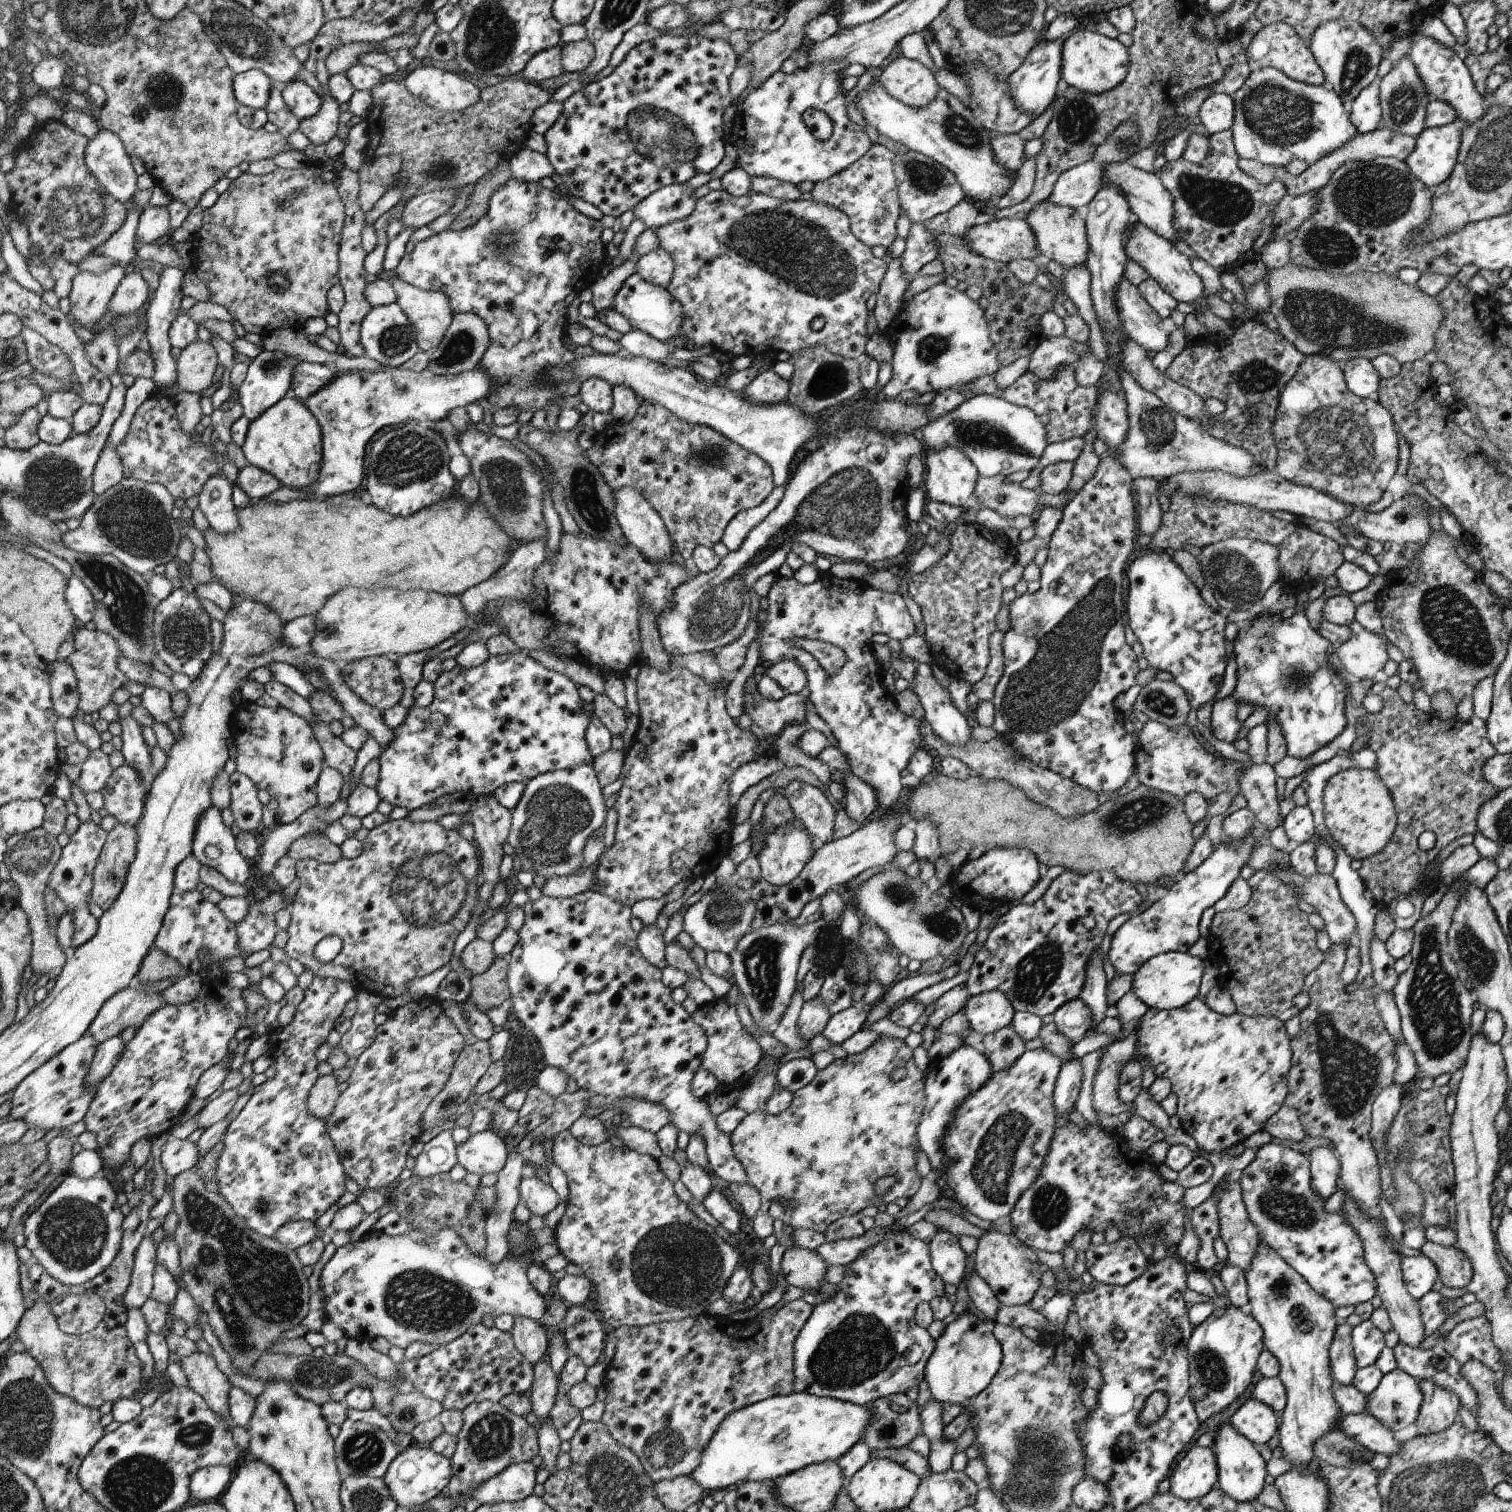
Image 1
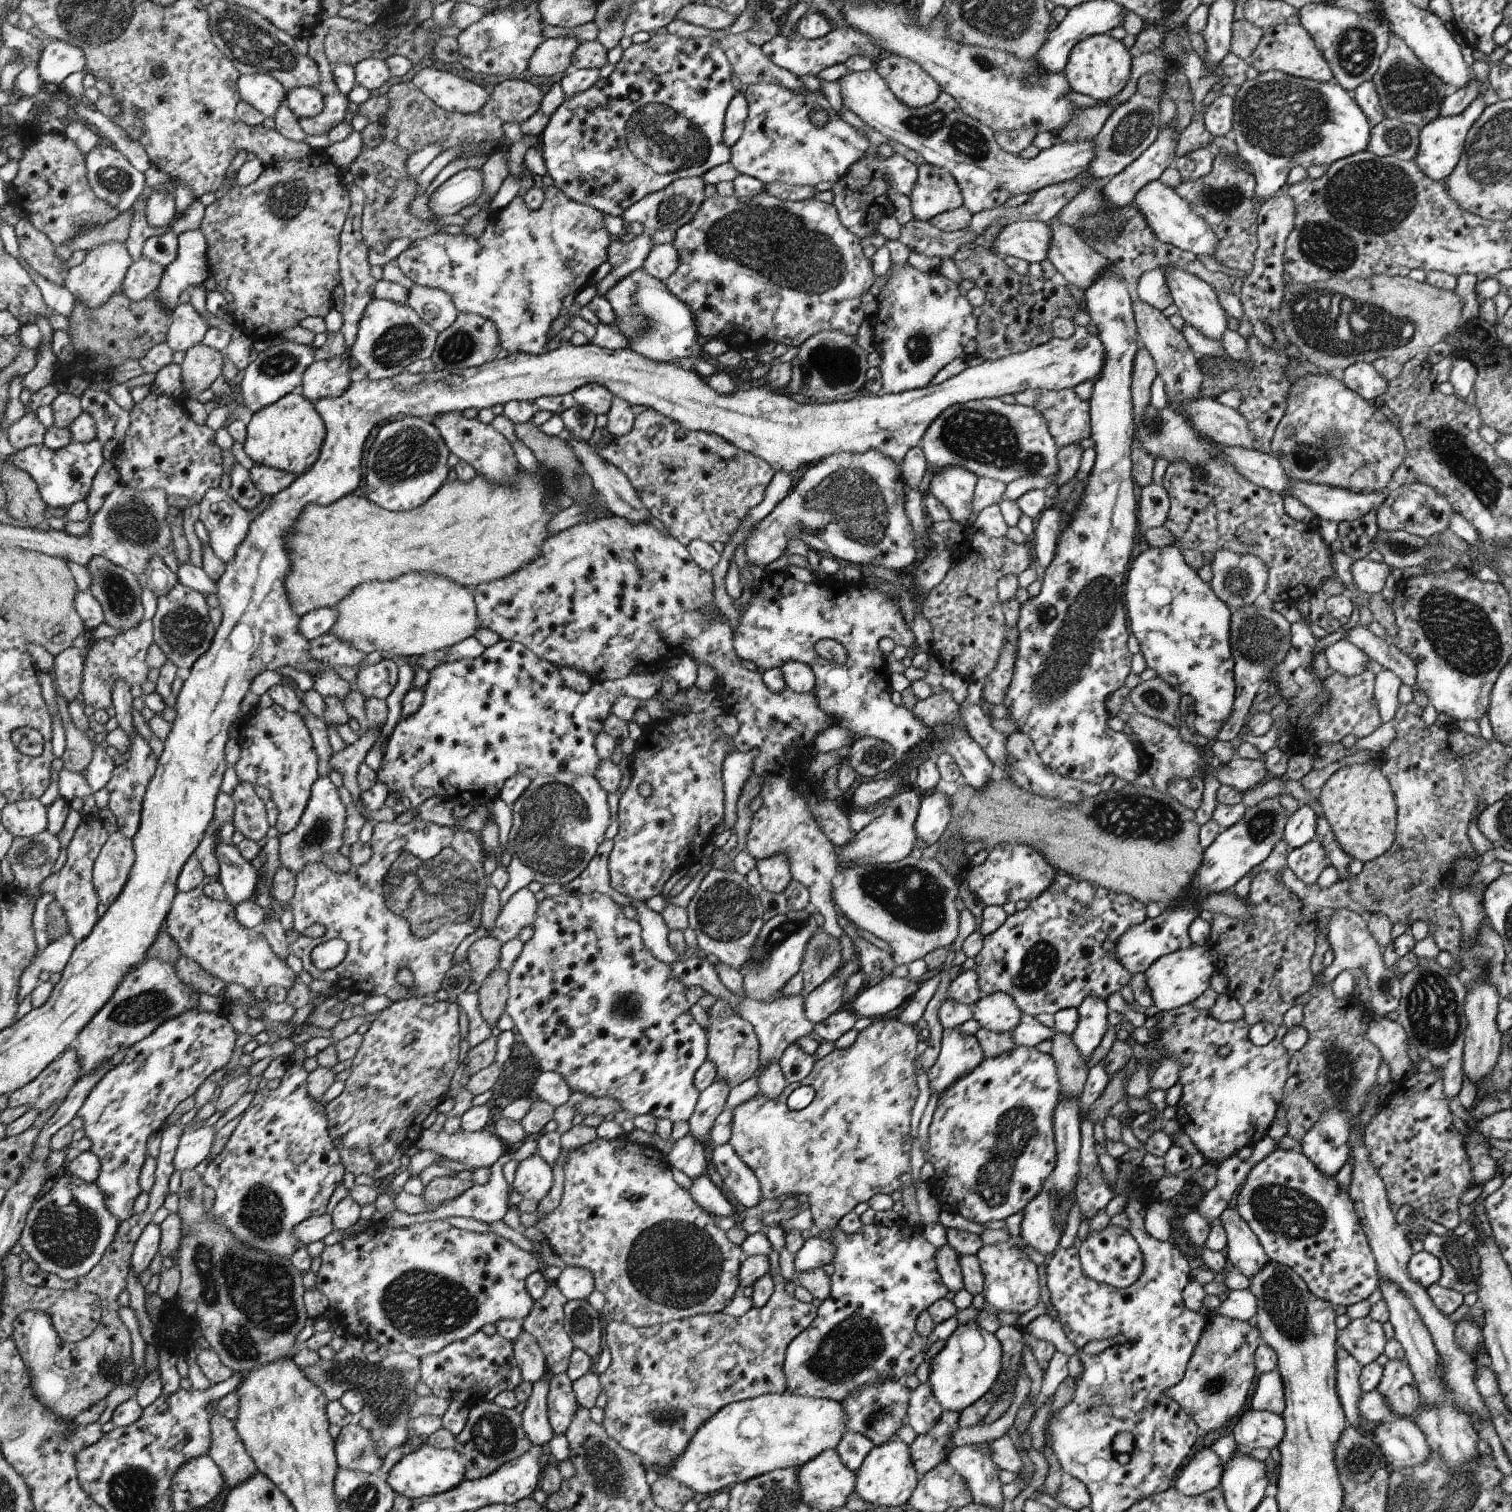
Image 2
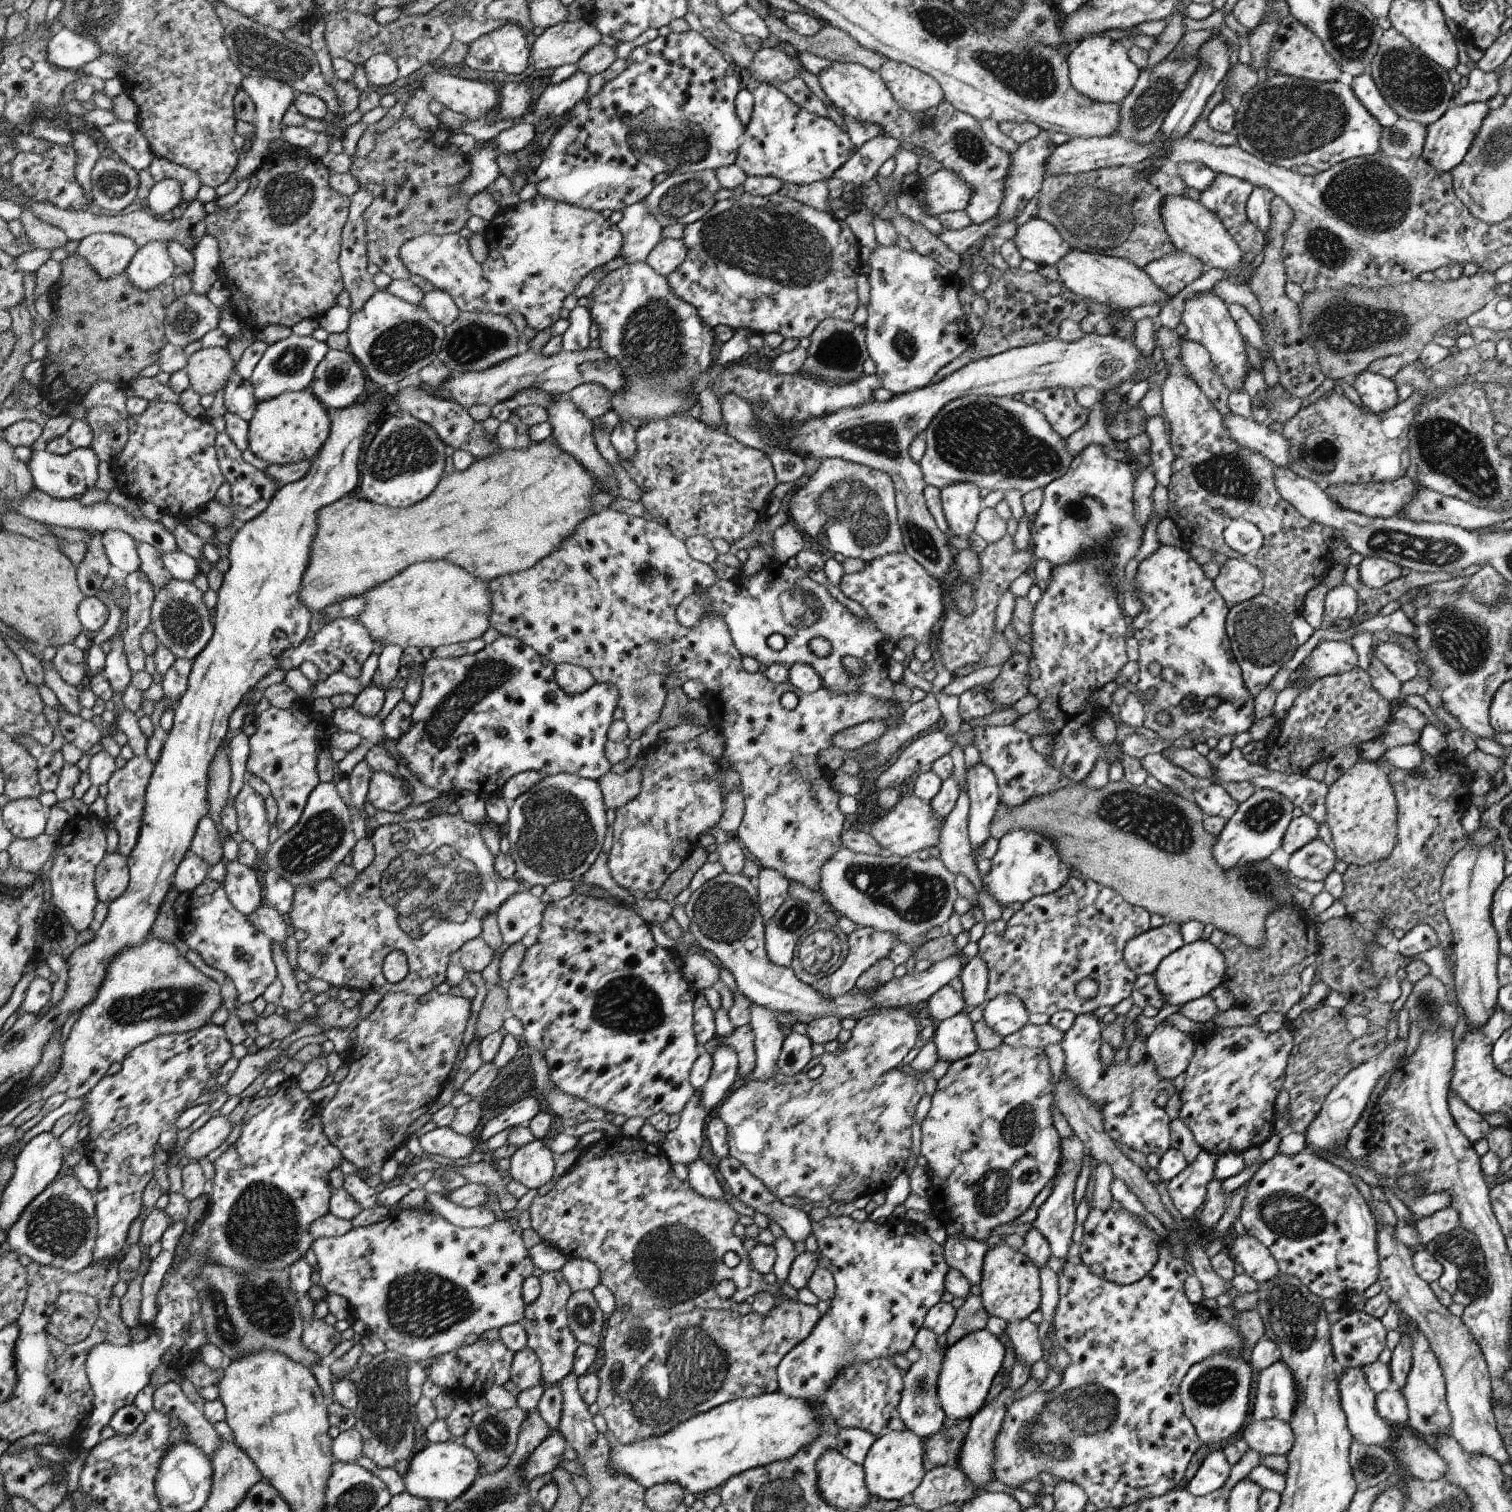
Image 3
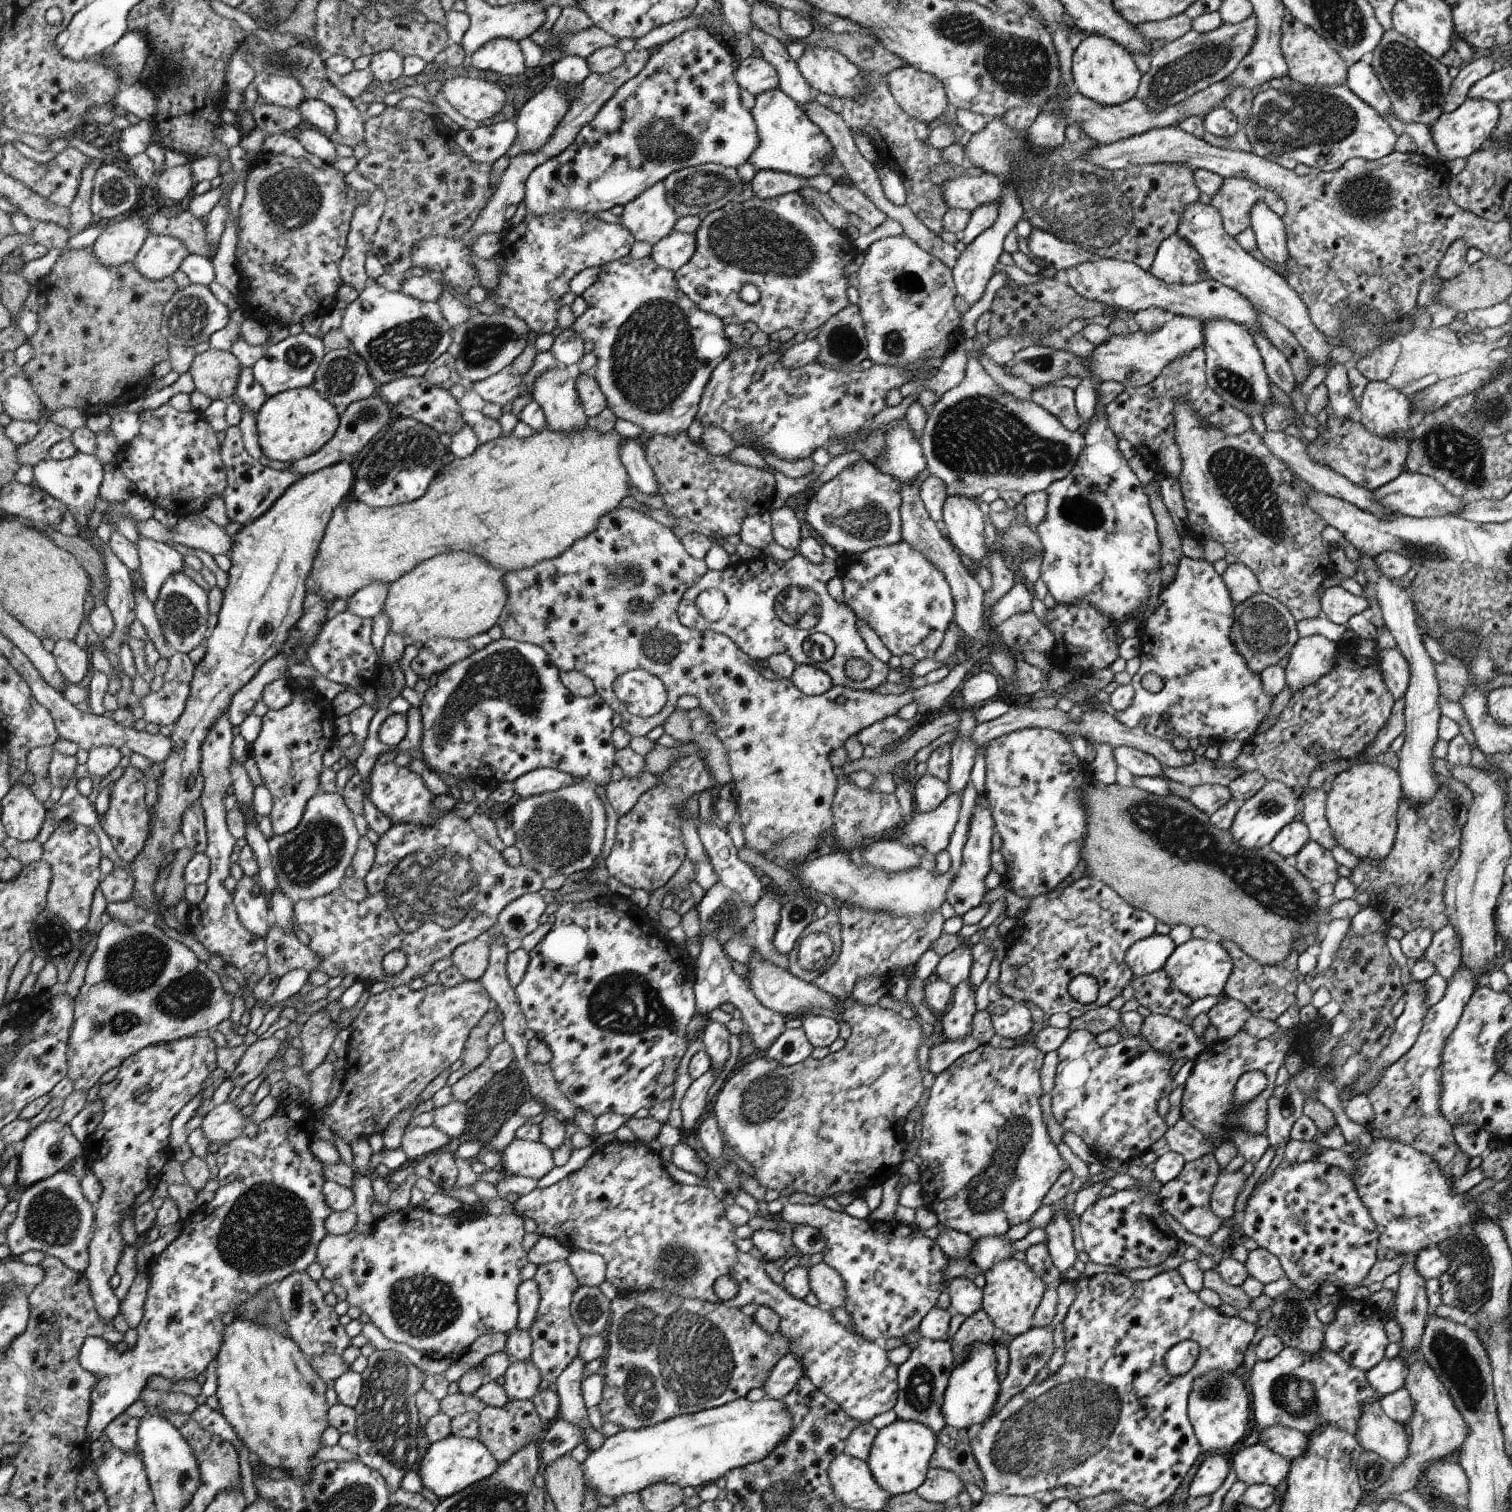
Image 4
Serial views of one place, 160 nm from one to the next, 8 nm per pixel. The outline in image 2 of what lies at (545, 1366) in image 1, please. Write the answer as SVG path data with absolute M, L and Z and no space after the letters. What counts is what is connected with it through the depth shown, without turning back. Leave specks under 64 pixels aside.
M549 1375L533 1384L532 1395L522 1414L524 1434L528 1435L528 1440L534 1446L543 1447L555 1436L547 1414L547 1397L550 1392L548 1377Z

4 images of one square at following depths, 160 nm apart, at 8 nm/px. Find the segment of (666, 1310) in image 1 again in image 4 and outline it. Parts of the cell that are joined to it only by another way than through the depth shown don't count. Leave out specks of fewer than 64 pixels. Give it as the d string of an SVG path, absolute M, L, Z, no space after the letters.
M614 1139L612 1142L598 1147L592 1153L590 1158L588 1158L582 1168L570 1173L565 1178L549 1187L543 1189L536 1187L534 1190L532 1190L532 1192L530 1192L530 1194L521 1196L512 1205L514 1206L513 1208L515 1209L515 1213L517 1215L523 1215L525 1218L532 1218L532 1220L536 1222L535 1232L540 1236L555 1238L558 1242L560 1242L560 1244L562 1244L562 1246L565 1246L570 1251L572 1249L580 1249L602 1255L607 1264L605 1274L606 1281L616 1286L618 1294L644 1292L648 1289L654 1289L657 1291L663 1291L667 1295L671 1293L672 1295L677 1296L679 1299L697 1298L698 1300L703 1300L704 1302L708 1301L709 1303L714 1304L721 1302L721 1300L718 1298L718 1295L713 1291L714 1281L719 1276L732 1276L732 1278L735 1278L738 1281L738 1294L736 1294L734 1298L728 1299L725 1302L725 1305L727 1307L739 1309L741 1309L742 1306L746 1306L746 1304L758 1304L759 1306L766 1305L767 1307L772 1307L772 1310L775 1310L776 1314L779 1314L779 1317L782 1319L780 1321L778 1330L780 1330L780 1332L782 1332L785 1337L788 1337L790 1340L792 1340L792 1342L794 1342L794 1344L792 1344L792 1350L790 1350L790 1353L794 1353L797 1357L801 1358L802 1362L804 1362L805 1376L815 1383L815 1385L818 1387L818 1390L821 1390L825 1395L827 1395L829 1399L832 1399L835 1403L839 1403L850 1419L859 1423L870 1423L875 1416L884 1414L896 1406L899 1391L899 1384L897 1381L898 1368L889 1359L887 1351L883 1348L883 1344L870 1342L869 1340L862 1338L858 1333L854 1333L852 1330L848 1330L846 1327L844 1327L844 1325L836 1322L836 1320L834 1320L834 1318L831 1316L830 1308L823 1306L810 1306L804 1301L804 1299L797 1299L794 1295L790 1294L790 1292L788 1292L784 1286L774 1282L774 1280L771 1278L771 1275L767 1273L766 1266L764 1266L763 1261L754 1256L752 1252L742 1252L736 1246L735 1240L737 1237L735 1235L735 1226L730 1222L730 1220L728 1220L728 1217L726 1216L726 1203L722 1202L722 1200L718 1200L714 1194L714 1191L704 1184L695 1186L682 1186L682 1184L674 1182L674 1180L668 1176L668 1172L664 1170L660 1156L658 1156L656 1152L652 1152L652 1149L649 1146L640 1144L639 1140L631 1143Z

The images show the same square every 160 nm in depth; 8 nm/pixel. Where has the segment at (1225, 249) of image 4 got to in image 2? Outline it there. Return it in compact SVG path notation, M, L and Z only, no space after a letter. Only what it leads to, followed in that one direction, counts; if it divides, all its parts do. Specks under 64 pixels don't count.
M1154 180L1142 187L1142 190L1136 194L1133 204L1138 206L1140 213L1144 214L1146 222L1161 242L1196 256L1202 254L1214 256L1214 252L1218 250L1218 236L1208 226L1208 222L1202 216L1198 216L1192 210L1192 206L1188 206L1188 202L1180 198L1180 194L1175 189L1165 186L1160 180Z

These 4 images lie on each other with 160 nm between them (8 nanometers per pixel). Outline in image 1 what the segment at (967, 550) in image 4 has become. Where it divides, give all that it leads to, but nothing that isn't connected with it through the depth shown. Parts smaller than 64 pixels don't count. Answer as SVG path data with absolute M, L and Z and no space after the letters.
M948 445L939 449L925 448L922 454L925 464L923 487L930 501L938 501L955 507L965 507L974 492L979 472L960 447Z

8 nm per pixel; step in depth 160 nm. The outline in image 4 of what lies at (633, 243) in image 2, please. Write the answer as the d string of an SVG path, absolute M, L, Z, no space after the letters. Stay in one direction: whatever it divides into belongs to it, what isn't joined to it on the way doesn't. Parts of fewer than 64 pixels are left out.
M663 181L652 185L623 209L620 222L631 231L636 241L652 247L675 230L680 218L666 200Z

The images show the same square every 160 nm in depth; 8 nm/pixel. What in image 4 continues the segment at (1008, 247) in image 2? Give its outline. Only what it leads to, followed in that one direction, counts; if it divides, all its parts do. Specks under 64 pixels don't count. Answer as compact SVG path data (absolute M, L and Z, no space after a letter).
M1036 227L1027 240L1030 256L1044 260L1046 267L1054 266L1056 270L1066 270L1096 257L1079 245L1060 240L1054 233Z

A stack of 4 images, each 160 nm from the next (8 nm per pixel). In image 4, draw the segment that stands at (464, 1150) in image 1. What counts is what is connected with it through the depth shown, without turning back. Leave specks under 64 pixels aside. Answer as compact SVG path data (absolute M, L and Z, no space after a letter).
M432 1125L416 1127L410 1132L404 1133L401 1140L402 1150L410 1160L440 1149L452 1149L450 1148L452 1145L452 1138Z

